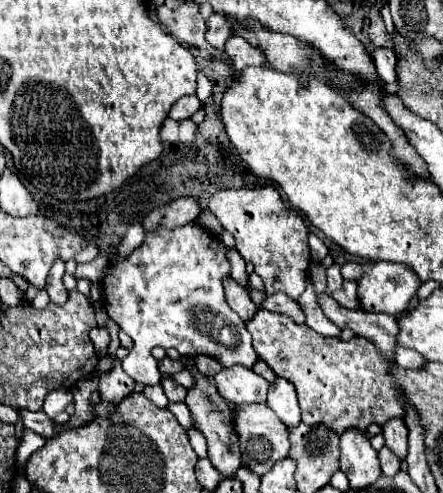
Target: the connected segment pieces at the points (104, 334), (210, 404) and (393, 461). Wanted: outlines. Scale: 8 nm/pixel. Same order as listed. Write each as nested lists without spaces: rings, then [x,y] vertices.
[[[94,328],[94,330],[90,332],[90,340],[94,342],[96,352],[98,352],[100,356],[106,356],[106,350],[108,350],[108,344],[110,344],[108,330],[106,330],[106,328]]]
[[[184,356],[182,362],[184,362],[186,370],[194,376],[194,386],[188,388],[188,394],[186,394],[186,406],[192,414],[194,426],[208,440],[208,458],[222,476],[234,476],[236,470],[240,468],[240,462],[242,462],[240,446],[238,446],[238,432],[234,430],[234,404],[226,402],[226,398],[222,398],[218,394],[218,388],[214,386],[212,378],[202,374],[198,370],[198,366],[194,366],[194,356]]]
[[[384,446],[384,448],[378,452],[378,458],[380,458],[382,472],[384,472],[386,476],[394,476],[394,474],[400,470],[400,460],[398,460],[398,456],[396,456],[390,448]]]

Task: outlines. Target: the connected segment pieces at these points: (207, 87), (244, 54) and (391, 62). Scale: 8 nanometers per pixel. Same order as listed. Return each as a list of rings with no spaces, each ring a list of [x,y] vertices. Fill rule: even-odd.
[[[198,72],[198,88],[196,88],[196,96],[200,98],[202,104],[206,102],[206,98],[210,96],[210,92],[212,92],[212,84],[210,84],[210,80],[204,76],[204,72]]]
[[[232,36],[226,42],[226,54],[234,62],[234,70],[240,72],[244,66],[264,66],[266,54],[258,50],[258,46],[250,46],[242,36]]]
[[[384,46],[374,48],[372,58],[374,58],[374,64],[376,64],[378,76],[386,84],[394,86],[396,84],[396,70],[394,70],[396,68],[396,54],[394,54],[394,50],[392,48],[384,48]]]

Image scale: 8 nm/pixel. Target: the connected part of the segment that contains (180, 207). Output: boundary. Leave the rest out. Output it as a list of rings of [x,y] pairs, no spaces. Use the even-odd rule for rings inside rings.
[[[192,196],[176,198],[172,202],[168,202],[166,206],[152,210],[144,218],[144,228],[146,228],[146,232],[152,232],[152,230],[156,230],[156,226],[166,226],[166,228],[186,226],[188,222],[194,222],[198,218],[198,212],[200,212],[198,198],[192,198]]]

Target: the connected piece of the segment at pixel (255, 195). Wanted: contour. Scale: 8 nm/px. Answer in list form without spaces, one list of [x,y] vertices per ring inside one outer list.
[[[270,184],[252,188],[232,188],[218,190],[208,208],[222,222],[224,230],[232,232],[236,240],[236,250],[242,258],[254,264],[254,272],[264,282],[264,292],[276,294],[284,292],[292,300],[298,300],[302,290],[306,290],[308,268],[310,268],[310,246],[308,246],[308,226],[304,218],[282,202],[278,190]]]

